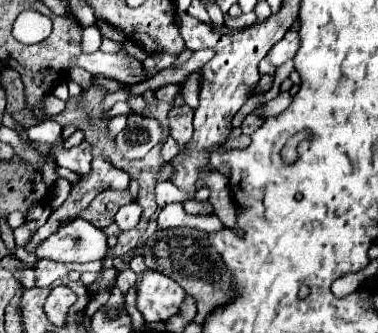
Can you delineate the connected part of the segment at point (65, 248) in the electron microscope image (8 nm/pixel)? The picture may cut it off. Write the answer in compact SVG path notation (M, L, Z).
M74 219L72 223L62 225L50 239L46 239L36 249L36 257L70 263L100 261L108 251L106 239L108 237L104 231L92 227L84 219Z

